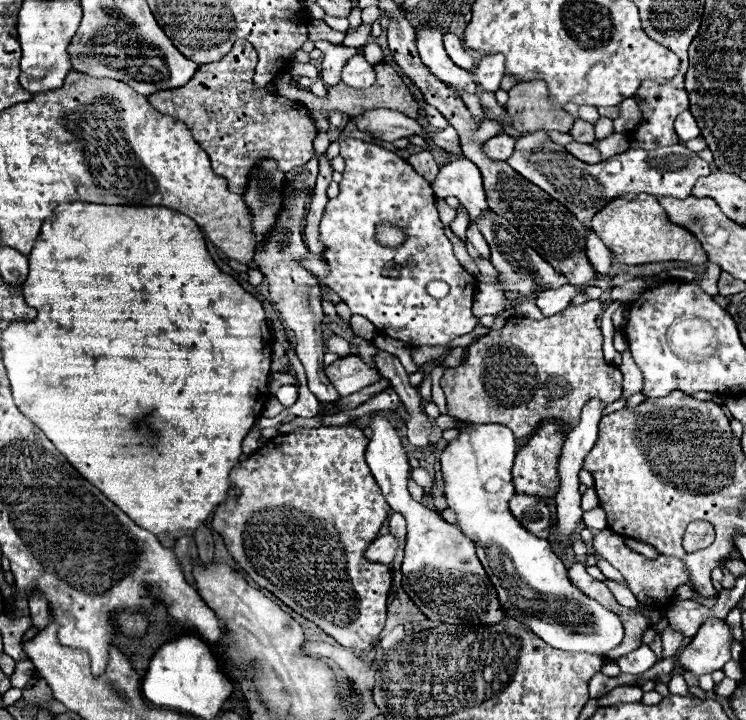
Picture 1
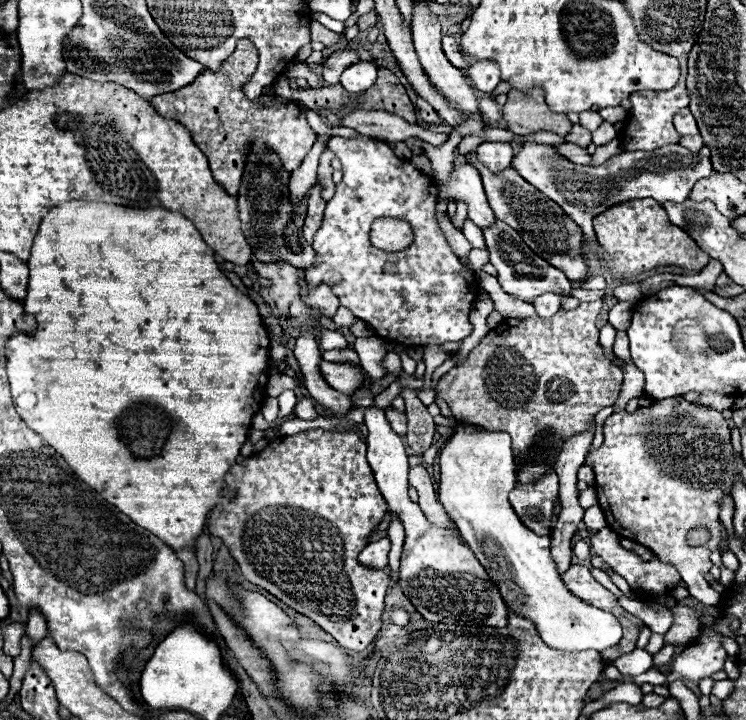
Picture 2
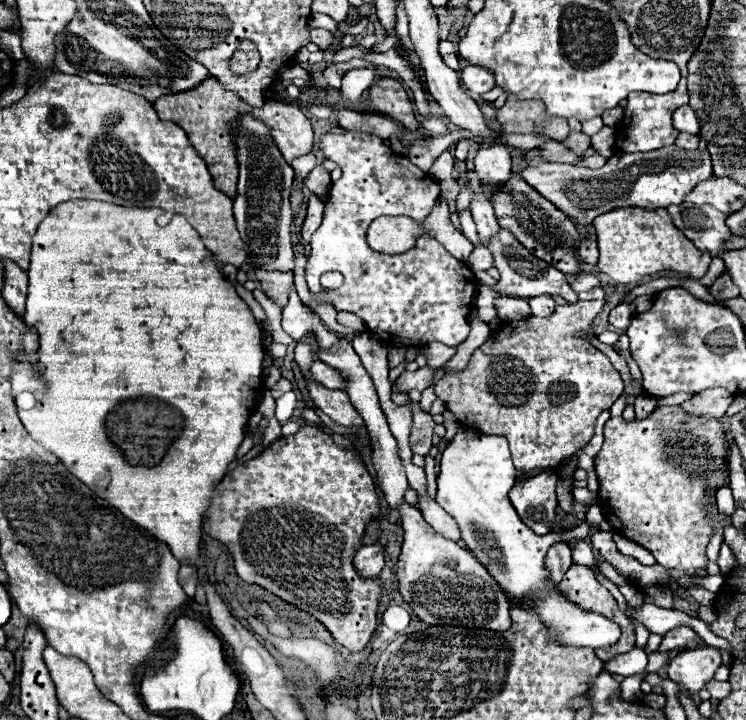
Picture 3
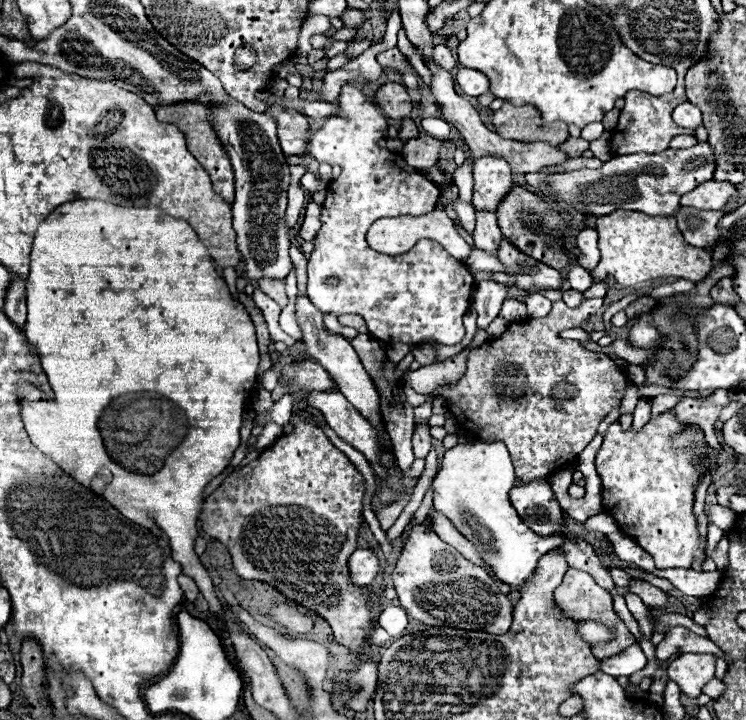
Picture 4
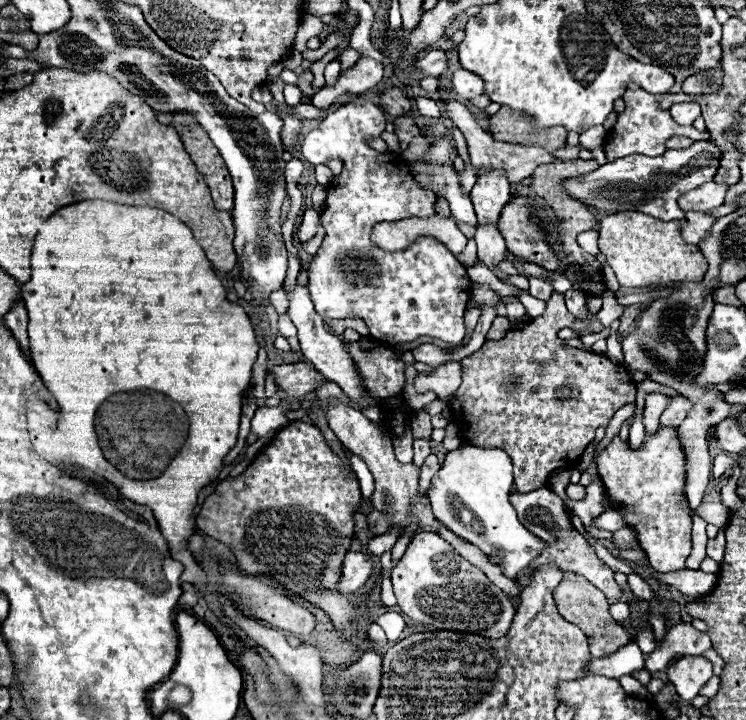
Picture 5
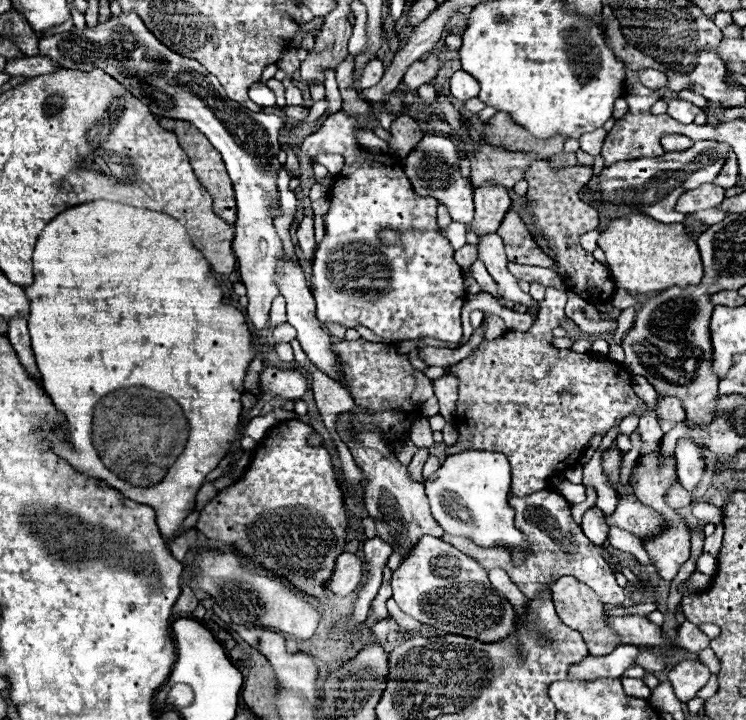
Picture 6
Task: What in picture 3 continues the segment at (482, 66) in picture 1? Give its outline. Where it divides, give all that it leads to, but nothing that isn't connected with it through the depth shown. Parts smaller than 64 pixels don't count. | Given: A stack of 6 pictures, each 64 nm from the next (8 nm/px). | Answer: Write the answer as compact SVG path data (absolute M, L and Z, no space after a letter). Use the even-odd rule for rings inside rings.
M466 66L462 70L462 82L474 94L484 94L496 86L494 72L482 66Z

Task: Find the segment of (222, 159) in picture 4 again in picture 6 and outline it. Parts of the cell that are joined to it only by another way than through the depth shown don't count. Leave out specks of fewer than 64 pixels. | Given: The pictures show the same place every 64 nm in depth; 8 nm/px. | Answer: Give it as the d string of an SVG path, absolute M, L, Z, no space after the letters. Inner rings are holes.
M158 118L160 124L168 130L172 130L176 136L178 136L178 142L180 146L186 150L186 154L190 156L190 164L200 180L200 184L210 192L212 200L214 200L214 212L218 212L218 216L222 216L226 222L234 224L236 220L236 200L234 200L234 190L232 190L232 182L228 178L228 172L224 168L224 162L222 162L222 156L218 154L218 150L208 142L208 138L198 130L194 128L190 122L186 120L172 120L172 118Z

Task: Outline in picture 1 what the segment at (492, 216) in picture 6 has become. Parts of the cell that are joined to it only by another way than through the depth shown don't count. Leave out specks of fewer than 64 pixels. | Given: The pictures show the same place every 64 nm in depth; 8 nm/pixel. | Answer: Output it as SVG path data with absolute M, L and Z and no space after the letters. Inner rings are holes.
M496 134L494 138L486 140L484 144L484 150L490 158L496 158L496 160L508 160L512 156L512 150L514 150L514 136L512 134Z

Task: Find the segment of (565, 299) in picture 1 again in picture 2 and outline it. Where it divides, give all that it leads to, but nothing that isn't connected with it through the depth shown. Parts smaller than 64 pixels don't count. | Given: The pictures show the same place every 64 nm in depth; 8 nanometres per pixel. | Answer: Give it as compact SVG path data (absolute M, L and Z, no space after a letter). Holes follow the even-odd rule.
M582 288L572 289L568 296L576 297L581 302L592 302L604 296L604 290L586 290ZM548 292L548 294L538 296L532 304L534 304L536 312L538 312L542 318L548 318L548 316L554 316L554 314L560 310L560 304L562 304L562 300L564 300L564 298L568 298L568 296Z

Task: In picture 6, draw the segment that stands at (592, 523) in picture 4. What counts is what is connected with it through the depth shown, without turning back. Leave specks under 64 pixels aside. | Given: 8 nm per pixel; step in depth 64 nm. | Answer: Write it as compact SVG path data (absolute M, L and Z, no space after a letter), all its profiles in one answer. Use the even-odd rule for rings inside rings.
M626 494L626 496L620 496L620 502L614 514L606 516L606 524L624 528L636 534L644 543L648 538L656 536L666 523L661 514L654 514L654 510L638 504L638 500L634 500L632 494Z

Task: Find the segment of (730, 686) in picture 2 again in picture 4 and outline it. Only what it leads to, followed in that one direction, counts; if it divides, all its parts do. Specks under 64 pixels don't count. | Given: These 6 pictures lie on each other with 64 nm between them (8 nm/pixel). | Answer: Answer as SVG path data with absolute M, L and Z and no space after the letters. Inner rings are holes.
M712 678L712 680L706 684L706 688L702 688L702 692L708 694L712 700L718 700L718 696L722 696L724 690L726 690L726 684L724 684L722 680L718 680L718 678Z

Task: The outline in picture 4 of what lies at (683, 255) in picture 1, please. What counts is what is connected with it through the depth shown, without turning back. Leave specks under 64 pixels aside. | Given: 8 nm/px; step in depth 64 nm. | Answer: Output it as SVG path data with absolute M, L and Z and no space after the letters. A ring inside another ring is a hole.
M616 210L612 214L596 218L596 230L600 236L598 248L602 252L602 258L600 258L600 264L592 270L594 280L600 280L600 278L606 278L608 274L612 274L616 278L616 282L622 286L634 286L634 284L640 284L650 278L668 278L668 276L700 282L702 278L708 276L708 272L712 268L710 252L690 246L684 240L684 236L678 232L674 216L648 216L648 214L636 212L636 210Z

